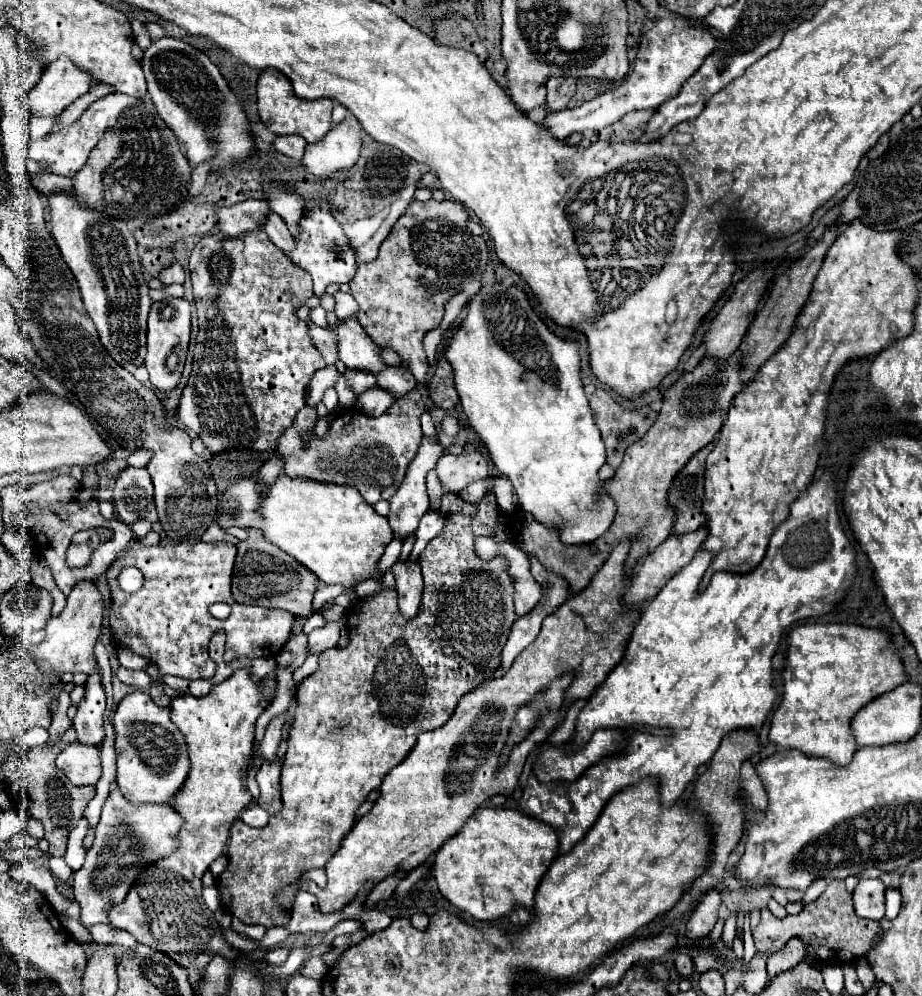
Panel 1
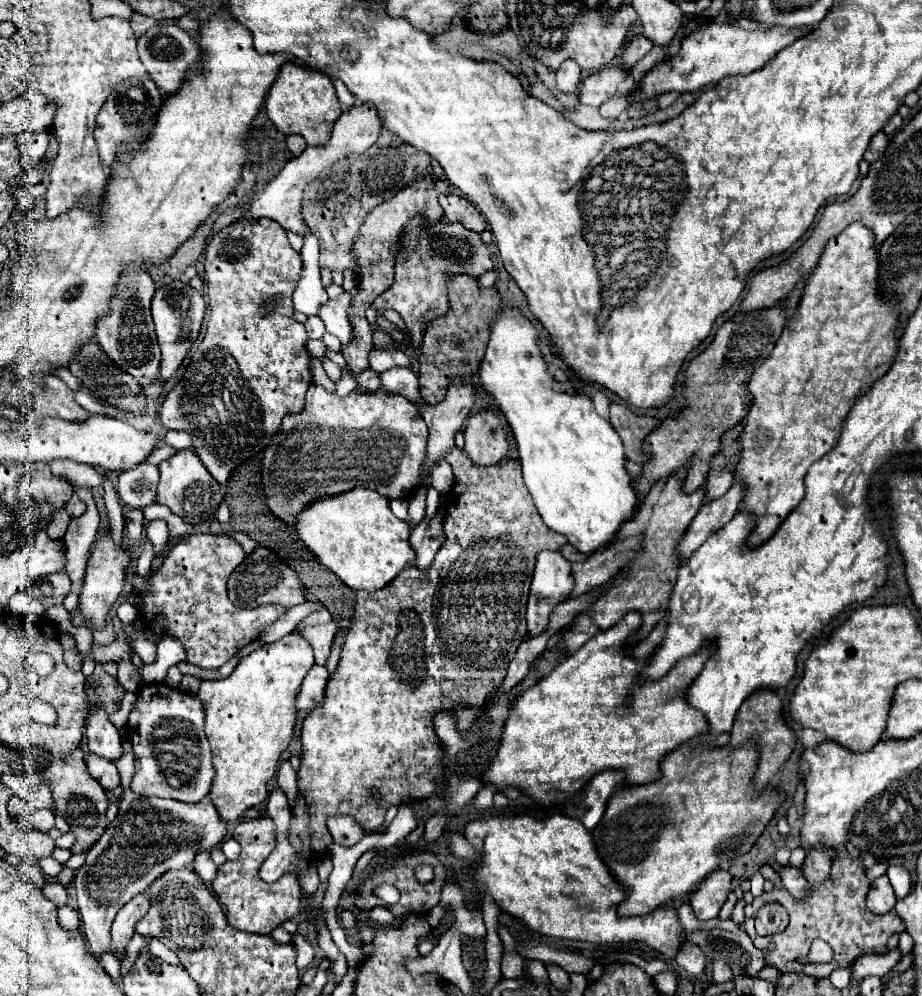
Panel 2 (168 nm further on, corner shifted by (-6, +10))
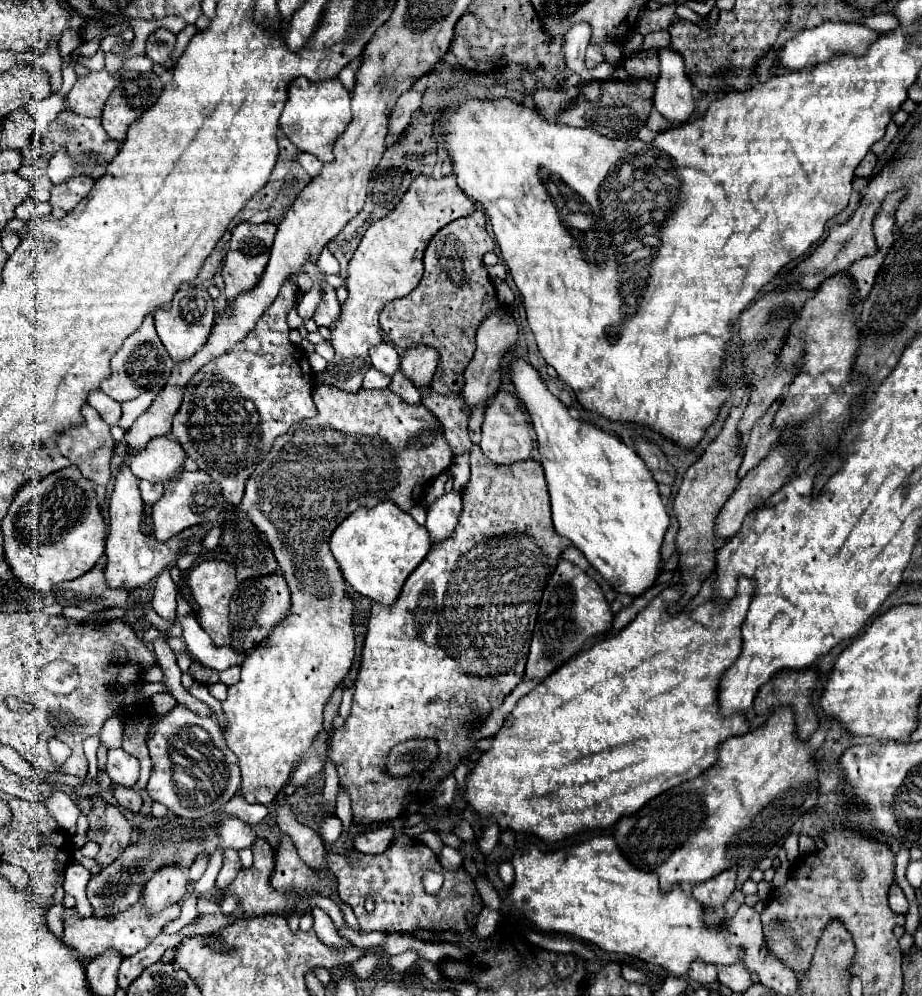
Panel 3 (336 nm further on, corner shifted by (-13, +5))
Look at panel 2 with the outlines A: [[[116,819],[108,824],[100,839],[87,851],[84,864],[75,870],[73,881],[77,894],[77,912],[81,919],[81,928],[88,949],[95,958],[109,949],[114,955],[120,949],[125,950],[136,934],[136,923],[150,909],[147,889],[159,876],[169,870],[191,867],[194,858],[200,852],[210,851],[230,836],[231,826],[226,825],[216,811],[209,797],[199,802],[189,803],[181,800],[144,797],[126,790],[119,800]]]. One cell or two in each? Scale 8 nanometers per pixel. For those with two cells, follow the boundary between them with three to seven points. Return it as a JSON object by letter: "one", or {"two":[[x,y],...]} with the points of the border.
{"A":{"two":[[146,892],[142,891],[134,895],[115,914],[109,930],[110,949]]}}

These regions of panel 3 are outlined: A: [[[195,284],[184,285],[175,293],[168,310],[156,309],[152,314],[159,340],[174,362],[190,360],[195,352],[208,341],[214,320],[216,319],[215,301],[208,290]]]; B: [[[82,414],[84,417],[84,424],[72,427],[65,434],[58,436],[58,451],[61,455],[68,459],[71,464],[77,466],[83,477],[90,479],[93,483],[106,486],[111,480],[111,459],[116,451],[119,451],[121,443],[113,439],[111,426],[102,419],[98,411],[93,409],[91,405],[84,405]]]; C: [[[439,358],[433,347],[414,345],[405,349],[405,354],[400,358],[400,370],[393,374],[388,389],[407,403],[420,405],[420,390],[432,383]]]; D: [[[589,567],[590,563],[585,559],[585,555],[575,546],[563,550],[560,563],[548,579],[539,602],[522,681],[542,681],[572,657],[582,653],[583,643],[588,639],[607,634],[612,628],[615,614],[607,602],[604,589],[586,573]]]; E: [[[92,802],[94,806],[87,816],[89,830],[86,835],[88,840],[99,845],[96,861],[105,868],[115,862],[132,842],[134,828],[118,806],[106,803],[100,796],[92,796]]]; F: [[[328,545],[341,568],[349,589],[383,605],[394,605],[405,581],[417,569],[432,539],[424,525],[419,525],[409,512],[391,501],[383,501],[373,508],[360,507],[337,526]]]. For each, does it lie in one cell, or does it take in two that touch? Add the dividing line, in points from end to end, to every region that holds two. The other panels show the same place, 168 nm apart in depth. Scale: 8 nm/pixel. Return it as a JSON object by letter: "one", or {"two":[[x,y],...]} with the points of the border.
{"A":"one","B":"one","C":{"two":[[400,370],[410,380],[419,390]]},"D":{"two":[[561,559],[569,560],[585,571]]},"E":"one","F":"one"}

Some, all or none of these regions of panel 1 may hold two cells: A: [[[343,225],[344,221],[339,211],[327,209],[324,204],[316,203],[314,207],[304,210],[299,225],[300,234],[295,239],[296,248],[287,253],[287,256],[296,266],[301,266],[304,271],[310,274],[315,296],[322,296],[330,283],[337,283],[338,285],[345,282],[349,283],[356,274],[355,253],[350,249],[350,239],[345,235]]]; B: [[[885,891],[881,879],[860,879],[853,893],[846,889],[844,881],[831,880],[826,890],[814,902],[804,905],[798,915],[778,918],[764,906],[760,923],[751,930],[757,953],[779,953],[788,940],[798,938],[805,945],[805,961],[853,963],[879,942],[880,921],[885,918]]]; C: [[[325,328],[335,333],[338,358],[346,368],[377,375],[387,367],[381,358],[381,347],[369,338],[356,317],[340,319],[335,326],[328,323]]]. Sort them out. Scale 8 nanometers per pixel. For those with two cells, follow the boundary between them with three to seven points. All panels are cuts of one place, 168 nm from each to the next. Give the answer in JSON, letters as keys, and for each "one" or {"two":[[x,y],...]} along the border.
{"A":"one","B":{"two":[[853,893],[852,904],[855,913],[860,917],[879,921]]},"C":"one"}

